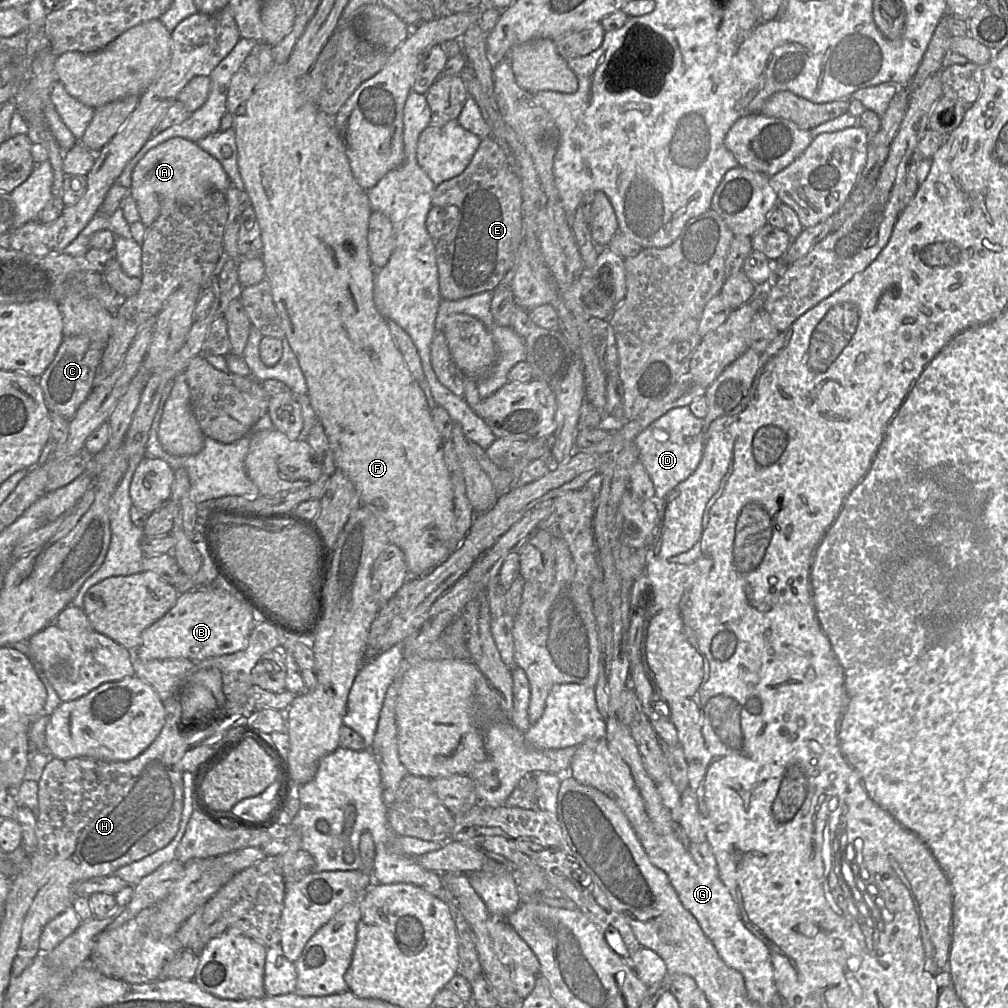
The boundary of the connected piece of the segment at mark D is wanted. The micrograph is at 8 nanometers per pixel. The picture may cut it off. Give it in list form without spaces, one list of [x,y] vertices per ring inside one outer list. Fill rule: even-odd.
[[[689,406],[676,407],[659,417],[637,436],[635,444],[639,450],[639,460],[652,480],[654,500],[663,499],[698,467],[703,455],[703,424],[704,420],[694,416]]]

